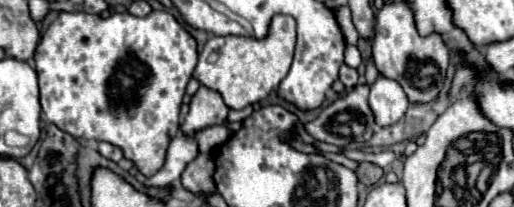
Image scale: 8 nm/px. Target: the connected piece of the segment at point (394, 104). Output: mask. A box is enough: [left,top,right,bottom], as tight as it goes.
[370,75,410,127]

